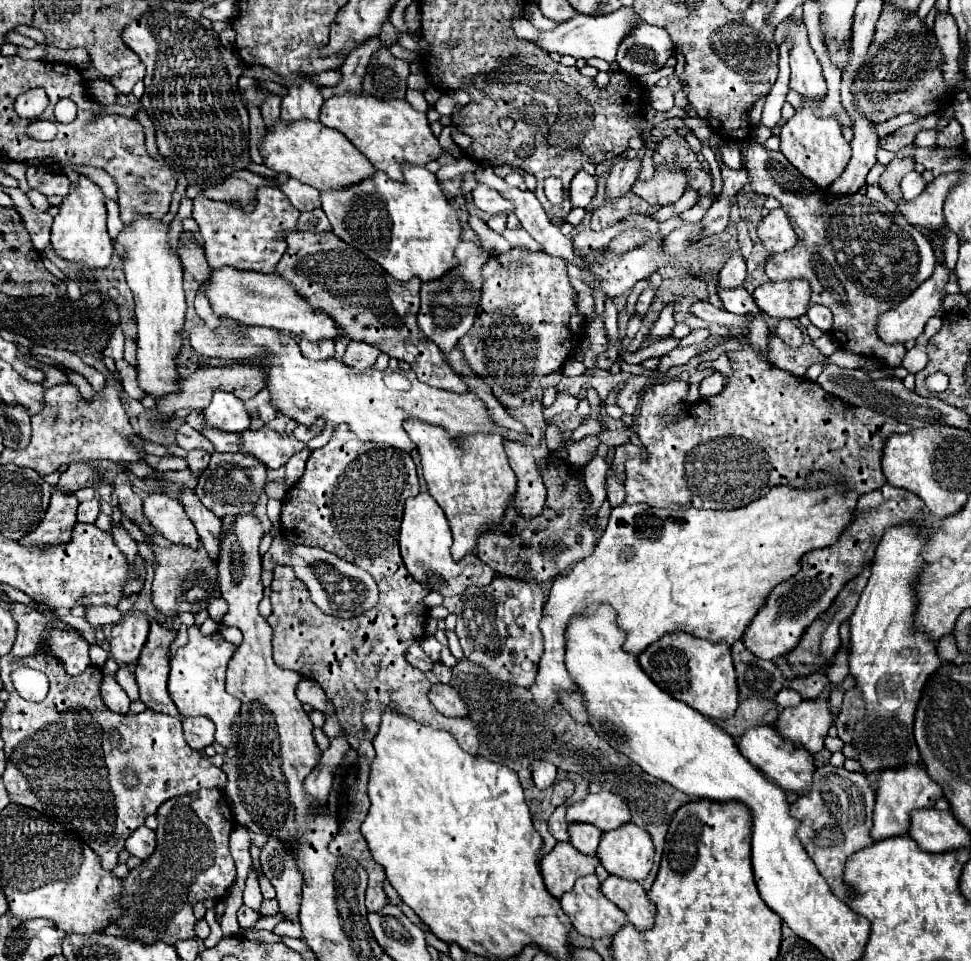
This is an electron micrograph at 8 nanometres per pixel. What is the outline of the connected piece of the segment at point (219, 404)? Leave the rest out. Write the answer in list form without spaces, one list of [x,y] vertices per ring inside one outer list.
[[[214,392],[210,406],[204,408],[204,418],[210,426],[226,432],[242,432],[250,426],[244,404],[230,392]]]

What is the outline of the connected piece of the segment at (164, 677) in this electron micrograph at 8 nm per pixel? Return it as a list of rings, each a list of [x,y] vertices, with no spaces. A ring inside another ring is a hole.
[[[158,622],[150,624],[150,636],[136,664],[136,682],[140,688],[140,700],[156,712],[164,712],[180,718],[168,690],[168,672],[170,672],[170,646],[174,644],[178,632],[164,628]]]

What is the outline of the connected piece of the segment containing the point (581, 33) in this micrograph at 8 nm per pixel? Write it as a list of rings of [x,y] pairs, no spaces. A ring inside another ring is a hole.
[[[620,8],[620,10],[616,10],[612,14],[604,14],[604,16],[578,14],[572,20],[566,20],[564,24],[556,24],[552,30],[538,30],[540,36],[536,40],[532,40],[532,44],[536,44],[538,48],[542,48],[548,54],[558,52],[558,54],[570,54],[574,58],[586,58],[586,60],[602,58],[606,62],[614,62],[618,44],[632,30],[636,18],[638,16],[632,8]]]

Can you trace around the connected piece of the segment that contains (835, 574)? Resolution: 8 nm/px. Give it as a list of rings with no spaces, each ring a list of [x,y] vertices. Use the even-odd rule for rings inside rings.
[[[884,484],[876,492],[862,494],[852,514],[852,522],[840,534],[838,542],[828,548],[820,548],[820,550],[812,550],[804,554],[800,562],[800,572],[780,582],[766,596],[764,606],[756,612],[756,616],[752,618],[752,622],[748,624],[744,632],[744,640],[742,640],[744,646],[754,656],[760,656],[762,660],[776,660],[778,656],[792,652],[796,644],[800,642],[800,638],[804,636],[806,628],[832,606],[842,586],[848,580],[852,580],[856,574],[860,574],[862,566],[872,562],[874,550],[880,542],[884,528],[906,522],[906,520],[916,520],[922,508],[924,508],[924,502],[916,494],[904,488],[896,488],[892,484]]]

